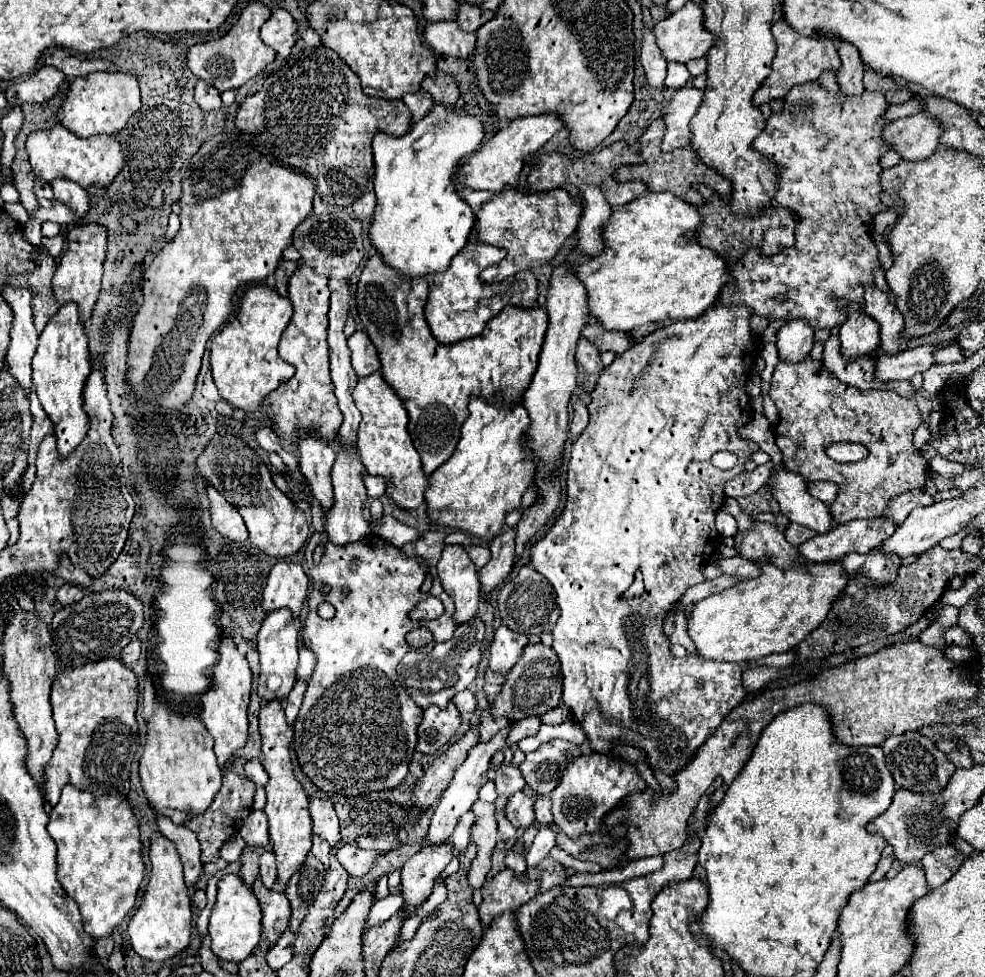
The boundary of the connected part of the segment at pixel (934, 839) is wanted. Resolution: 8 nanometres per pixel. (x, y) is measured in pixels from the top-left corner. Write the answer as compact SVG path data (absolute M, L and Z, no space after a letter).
M898 790L892 798L890 808L880 814L868 826L870 834L882 834L884 840L894 848L894 856L904 864L918 866L922 856L932 852L938 846L950 842L950 832L946 830L946 822L938 814L938 806L934 806L932 794L914 794L908 790Z

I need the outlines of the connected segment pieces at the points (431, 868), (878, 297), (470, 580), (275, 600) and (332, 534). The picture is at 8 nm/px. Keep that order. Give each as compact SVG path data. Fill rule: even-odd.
M452 844L438 846L438 850L426 850L424 846L402 866L402 912L408 918L428 900L434 890L434 880L444 872L452 856Z
M866 286L866 308L864 312L880 324L882 350L888 356L894 356L908 348L910 340L904 336L904 318L900 310L888 302L888 294L876 286Z
M448 544L442 550L438 562L438 576L442 588L452 596L456 604L456 622L462 624L476 616L480 604L480 582L478 568L466 554L464 546Z
M280 560L268 574L262 606L266 612L290 608L294 616L300 614L308 596L308 576L300 562Z
M336 436L330 446L336 452L336 462L332 466L332 486L334 486L334 508L328 516L326 522L326 534L330 538L330 542L334 544L348 544L348 542L358 542L364 536L370 534L368 522L363 516L368 496L366 496L366 486L362 480L362 474L366 472L360 456L358 456L358 448L356 446L348 446L340 436Z

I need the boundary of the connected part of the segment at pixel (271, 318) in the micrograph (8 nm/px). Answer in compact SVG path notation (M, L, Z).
M252 286L242 296L234 320L230 320L214 338L210 346L210 366L218 392L234 408L254 412L262 406L262 400L276 390L282 382L294 376L294 366L278 356L278 342L292 318L292 306L288 298L282 298L268 286Z

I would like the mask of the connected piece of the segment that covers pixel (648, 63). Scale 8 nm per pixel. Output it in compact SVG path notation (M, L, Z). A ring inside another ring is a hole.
M652 32L644 34L642 40L642 54L640 62L646 70L646 80L654 88L664 88L664 78L666 78L666 60L662 58L660 48L656 46L656 38Z

